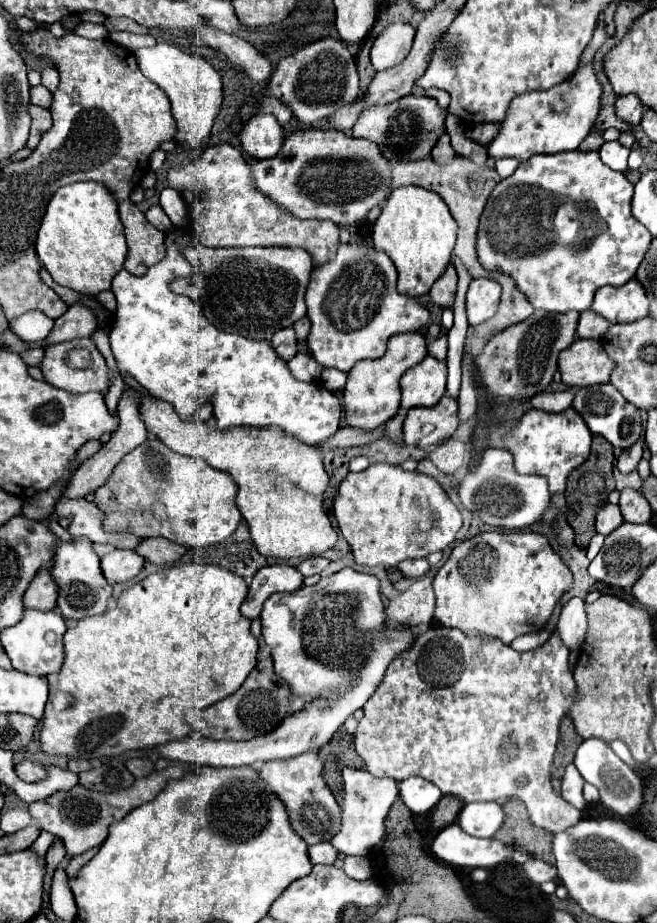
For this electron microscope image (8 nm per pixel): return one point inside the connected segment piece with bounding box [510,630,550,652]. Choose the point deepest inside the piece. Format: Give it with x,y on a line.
530,641

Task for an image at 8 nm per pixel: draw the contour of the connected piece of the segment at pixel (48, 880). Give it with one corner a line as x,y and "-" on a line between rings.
56,838
54,844
50,846
48,854
46,854
46,874
43,880
43,896
49,894
52,884
52,879
56,866
64,860
66,856
66,850
64,850
64,844

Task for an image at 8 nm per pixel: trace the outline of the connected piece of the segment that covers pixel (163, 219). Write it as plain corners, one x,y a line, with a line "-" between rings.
152,206
152,208
146,212
146,218
148,218
148,222
150,222
152,226
156,226
156,228
162,230
162,232
168,232
168,230
172,228
172,222
170,222
170,218
166,216
166,212
162,210
162,206

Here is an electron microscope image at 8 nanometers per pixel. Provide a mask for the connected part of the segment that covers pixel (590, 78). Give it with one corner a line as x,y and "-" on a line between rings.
588,64
576,70
572,78
550,90
516,96
508,108
498,136
488,144
488,156
494,160
514,156
526,162
534,154
556,154
576,150
578,144
588,136
598,116
600,92
602,86
594,76
592,64

